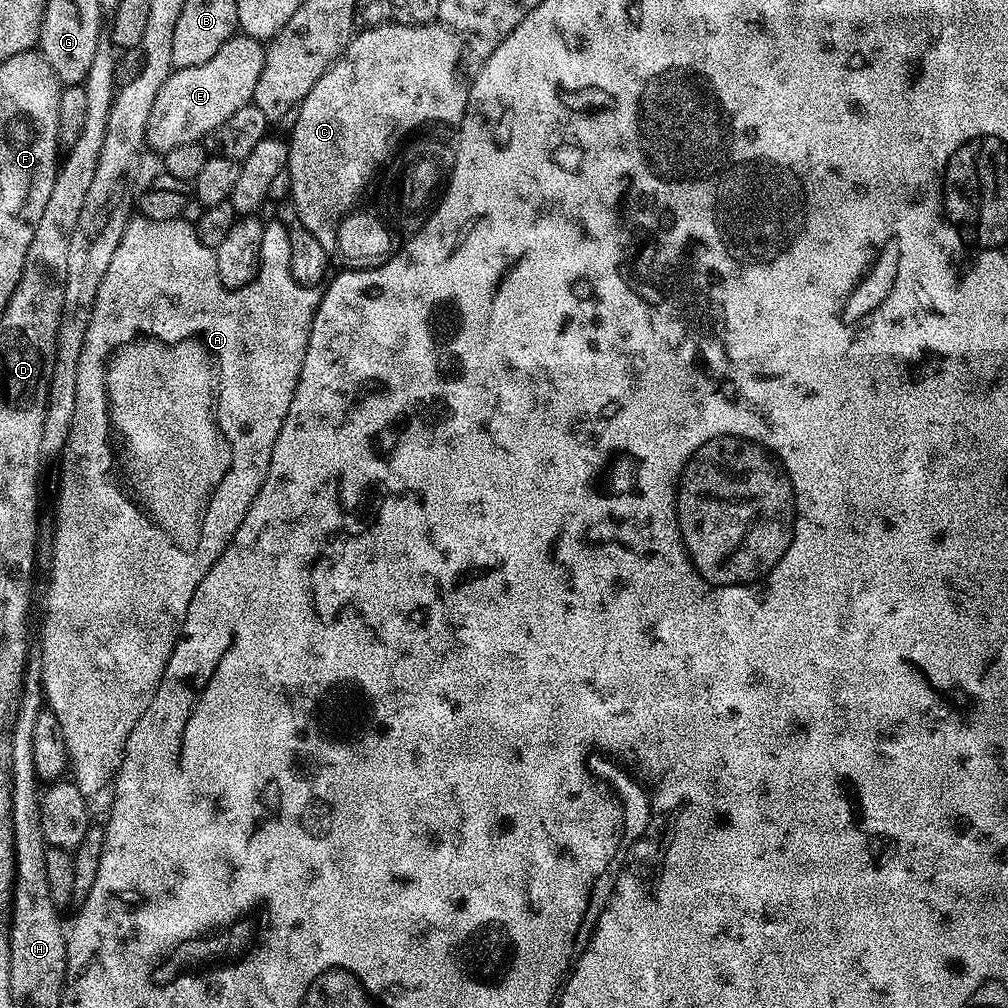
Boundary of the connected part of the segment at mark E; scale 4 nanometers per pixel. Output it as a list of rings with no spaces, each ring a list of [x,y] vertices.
[[[237,34],[228,39],[226,46],[222,46],[222,50],[218,50],[210,62],[172,71],[166,82],[162,82],[162,90],[158,90],[158,98],[154,98],[154,106],[150,109],[150,122],[146,122],[147,147],[151,151],[153,148],[157,154],[163,154],[174,150],[174,146],[186,146],[186,142],[203,141],[204,136],[226,122],[232,114],[251,104],[254,86],[258,86],[258,78],[262,74],[264,49],[265,45],[253,36]]]

